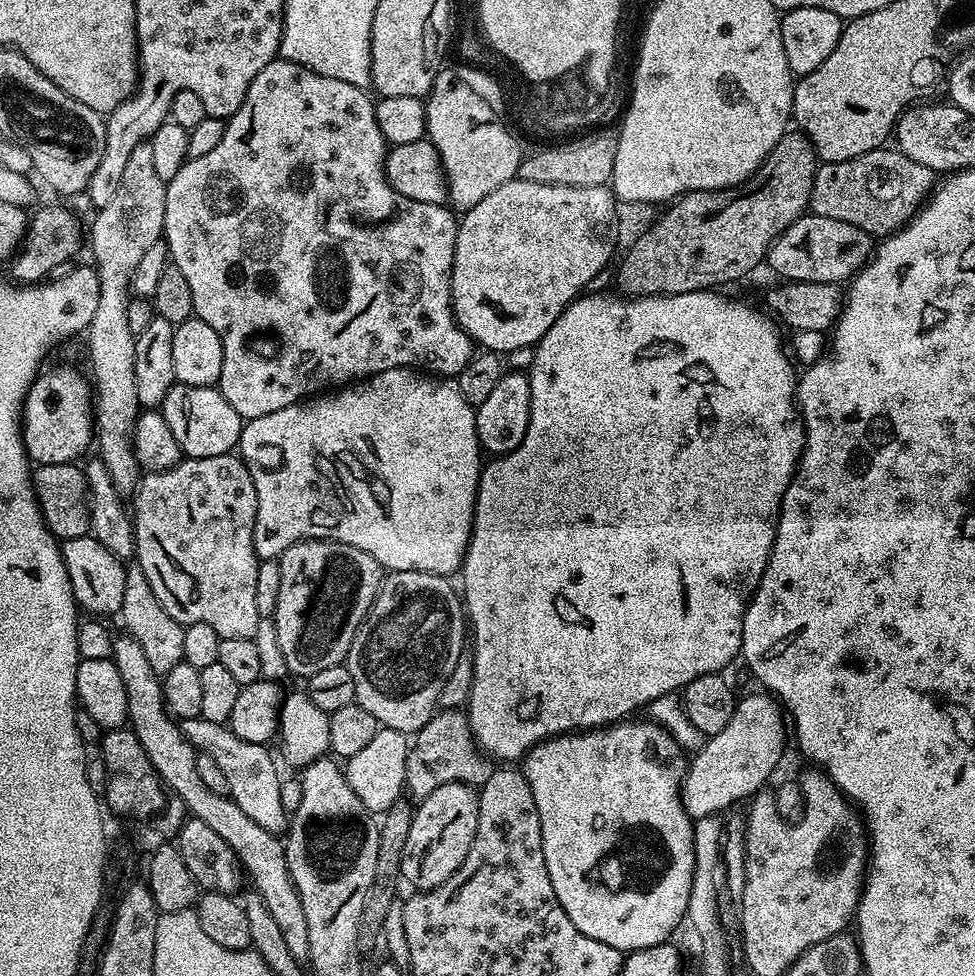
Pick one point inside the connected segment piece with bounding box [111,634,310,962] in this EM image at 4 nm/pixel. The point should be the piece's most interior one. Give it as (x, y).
(174, 759)

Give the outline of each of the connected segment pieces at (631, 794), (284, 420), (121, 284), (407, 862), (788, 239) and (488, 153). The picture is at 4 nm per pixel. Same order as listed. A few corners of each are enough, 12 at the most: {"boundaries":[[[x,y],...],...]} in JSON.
{"boundaries":[[[625,718],[522,761],[550,886],[625,954],[688,915],[689,757]],[[395,368],[247,421],[257,560],[464,563],[482,449]],[[134,146],[92,220],[86,329],[98,458],[121,494],[142,475],[126,323],[134,266],[164,235],[166,182]],[[477,789],[415,805],[400,874],[428,892],[459,870],[478,830]],[[805,214],[772,243],[784,282],[843,285],[871,260],[866,230]],[[444,66],[427,139],[467,210],[519,173],[496,76]]]}

